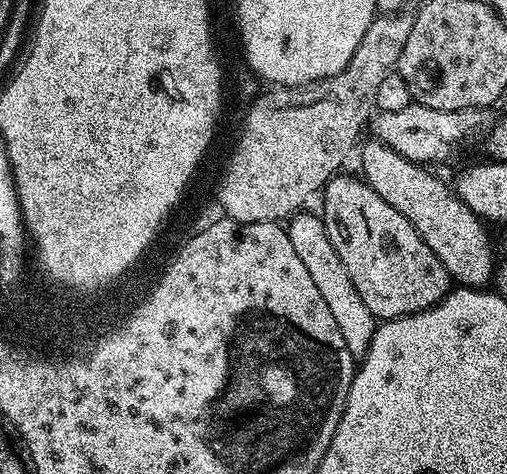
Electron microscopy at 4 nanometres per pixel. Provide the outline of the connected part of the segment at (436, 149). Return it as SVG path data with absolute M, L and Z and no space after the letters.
M420 102L393 112L379 112L372 117L369 130L372 130L374 141L383 142L393 152L405 156L410 162L420 164L435 164L443 162L455 154L455 149L466 140L470 134L479 130L479 125L485 116L483 110L461 108L460 110L442 110L441 108L425 108Z

